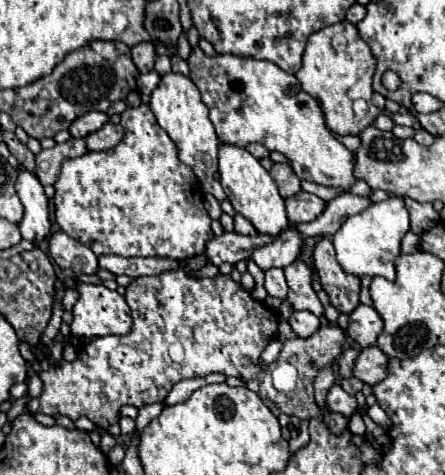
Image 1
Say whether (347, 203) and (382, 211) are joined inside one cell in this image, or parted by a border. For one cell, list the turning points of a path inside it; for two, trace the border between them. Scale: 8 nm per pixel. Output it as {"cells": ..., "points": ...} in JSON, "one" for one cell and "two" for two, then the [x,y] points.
{"cells":"two","points":[[323,237],[331,238],[351,215],[359,214],[359,211],[366,210],[373,203]]}

